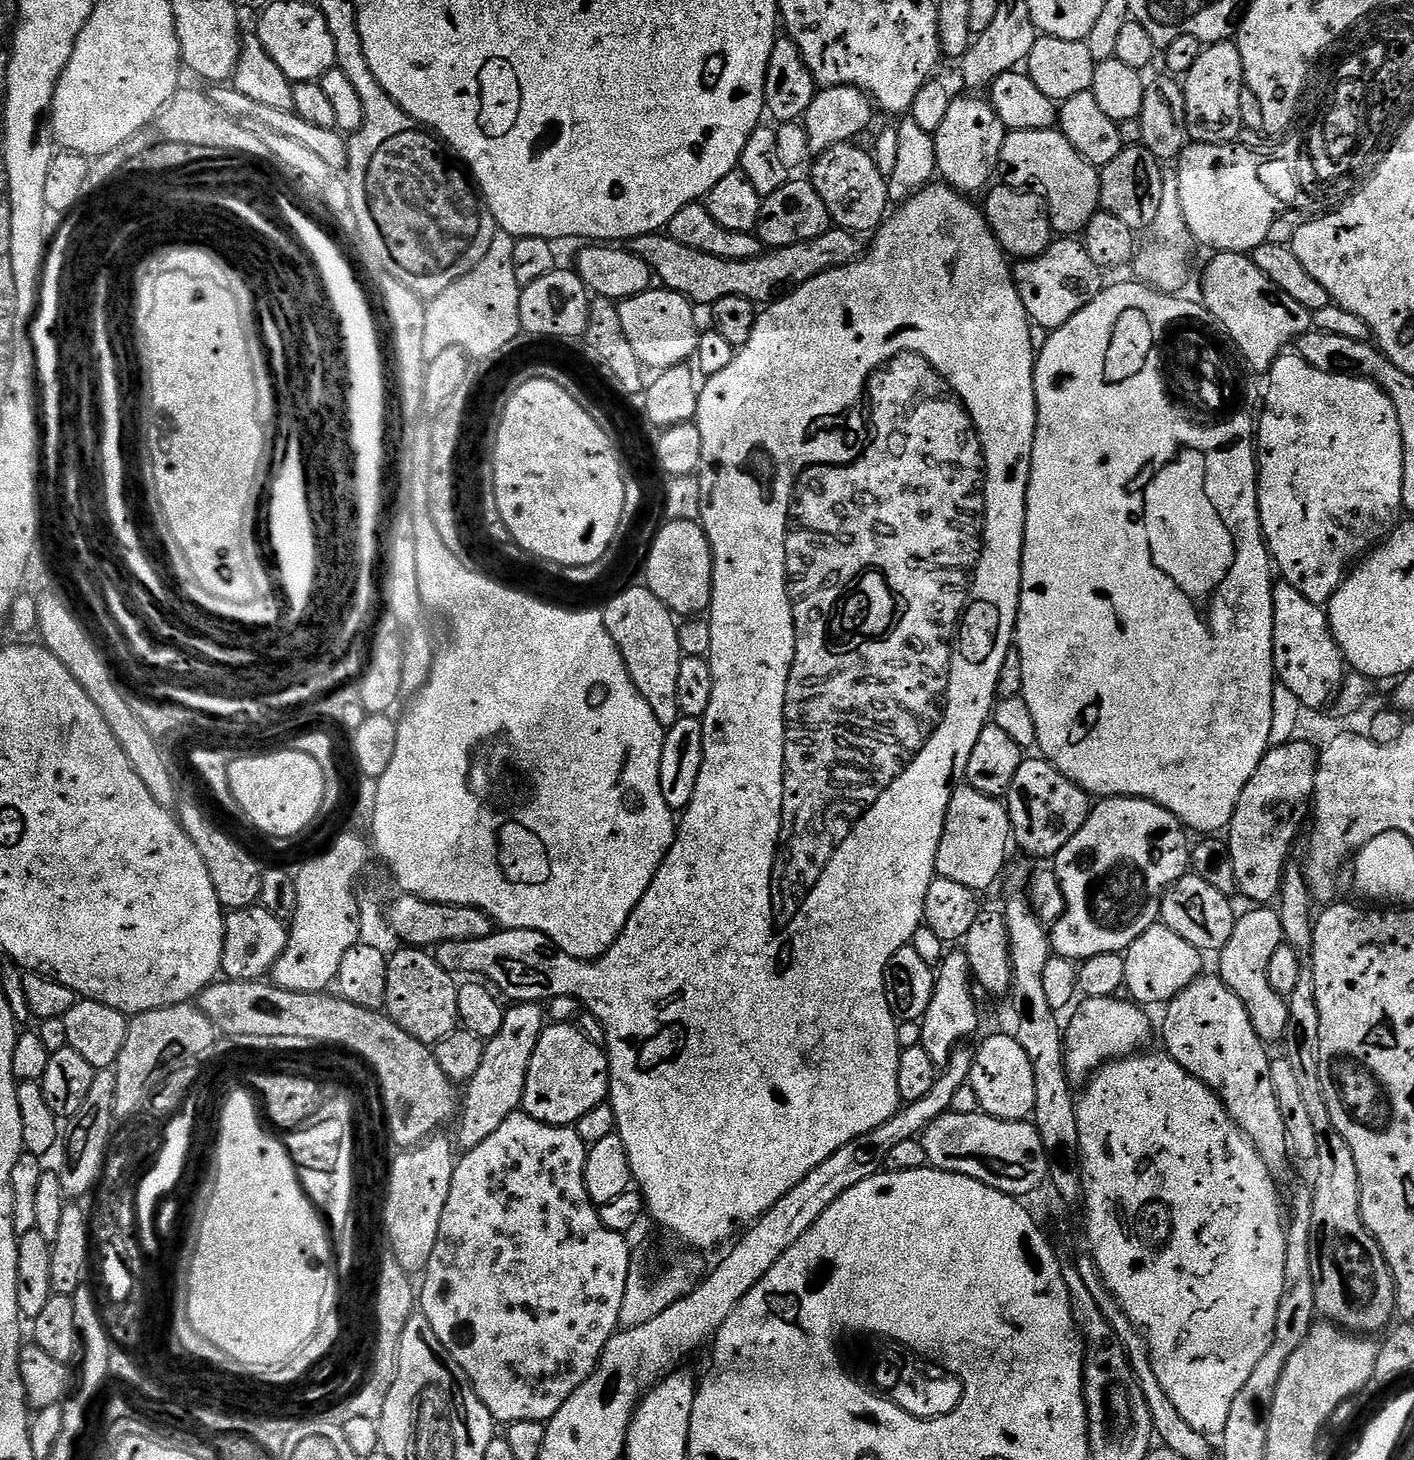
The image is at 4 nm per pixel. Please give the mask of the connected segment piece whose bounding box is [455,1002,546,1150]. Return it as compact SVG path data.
M516 1002L511 1007L502 1018L502 1030L498 1030L498 1034L485 1043L482 1066L466 1086L465 1092L468 1093L465 1096L463 1093L462 1107L455 1125L455 1139L458 1144L460 1139L461 1149L467 1150L486 1142L486 1138L490 1138L490 1134L494 1134L494 1130L498 1130L506 1118L510 1118L510 1114L521 1111L530 1058L534 1054L534 1046L538 1046L540 1033L546 1027L546 1019L539 1003Z

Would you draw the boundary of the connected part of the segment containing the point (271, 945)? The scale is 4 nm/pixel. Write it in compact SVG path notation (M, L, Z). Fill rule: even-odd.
M263 906L231 909L224 918L221 973L230 980L263 981L286 950L288 930L285 921L270 914Z

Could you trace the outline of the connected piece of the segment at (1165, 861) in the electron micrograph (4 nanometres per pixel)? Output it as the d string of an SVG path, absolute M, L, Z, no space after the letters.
M1110 796L1101 799L1092 809L1092 813L1086 818L1082 830L1062 846L1062 850L1054 857L1054 871L1058 882L1062 886L1062 894L1066 898L1066 906L1062 918L1058 918L1050 928L1050 939L1052 941L1053 953L1073 962L1083 962L1094 958L1098 954L1110 954L1111 952L1123 953L1131 944L1136 941L1146 930L1150 930L1152 924L1160 920L1160 907L1164 901L1164 896L1174 887L1182 877L1190 872L1190 843L1188 844L1189 833L1186 831L1183 822L1170 810L1158 806L1149 800L1134 798L1133 796Z

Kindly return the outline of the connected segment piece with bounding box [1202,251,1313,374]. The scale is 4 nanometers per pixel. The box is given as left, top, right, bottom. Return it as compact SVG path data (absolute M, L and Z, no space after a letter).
M1217 251L1204 268L1204 297L1202 303L1218 322L1228 332L1228 339L1232 341L1235 351L1242 357L1243 363L1247 365L1253 373L1266 374L1272 369L1272 363L1279 358L1287 346L1295 345L1296 341L1307 332L1313 331L1312 312L1306 310L1299 302L1294 302L1290 294L1278 290L1258 266L1254 266L1251 255L1243 252L1219 252Z

